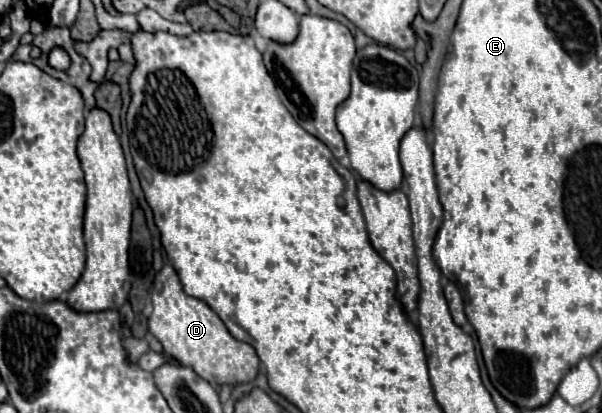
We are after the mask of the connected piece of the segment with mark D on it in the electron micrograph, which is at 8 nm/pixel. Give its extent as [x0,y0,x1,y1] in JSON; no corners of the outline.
[148,265,260,385]

